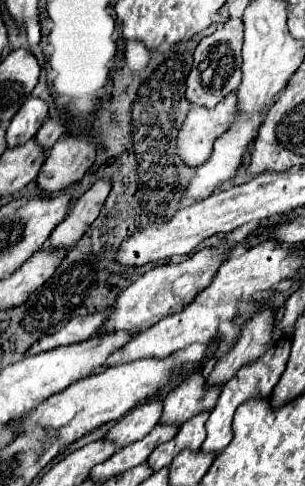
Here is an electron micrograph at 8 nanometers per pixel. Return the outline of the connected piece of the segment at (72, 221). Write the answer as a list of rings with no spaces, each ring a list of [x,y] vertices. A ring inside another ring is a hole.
[[[98,179],[74,205],[70,215],[52,231],[50,239],[46,241],[46,247],[66,247],[72,249],[72,245],[86,233],[86,229],[94,223],[94,219],[100,215],[100,209],[112,189],[110,179]]]

